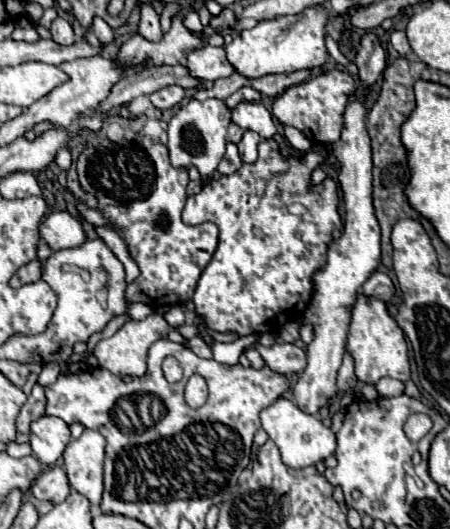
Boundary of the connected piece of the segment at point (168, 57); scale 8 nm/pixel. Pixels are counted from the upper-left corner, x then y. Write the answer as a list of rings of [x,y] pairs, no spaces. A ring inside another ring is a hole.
[[[175,17],[171,29],[157,43],[151,43],[151,41],[143,39],[141,35],[135,35],[129,41],[125,41],[123,47],[119,49],[117,61],[121,61],[123,65],[129,65],[129,67],[141,65],[141,63],[177,65],[177,63],[185,61],[187,51],[191,51],[199,45],[201,45],[201,35],[189,33],[183,27],[181,17]]]

